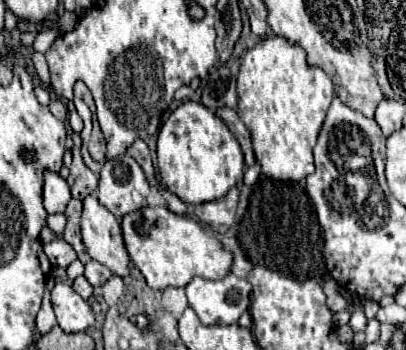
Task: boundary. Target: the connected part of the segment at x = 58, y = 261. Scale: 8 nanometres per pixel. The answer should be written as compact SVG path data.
M55 237L53 241L45 243L43 247L45 247L45 255L49 257L49 261L51 261L53 265L67 267L67 265L71 265L71 263L77 259L73 247L71 247L67 241L63 241L63 237Z

